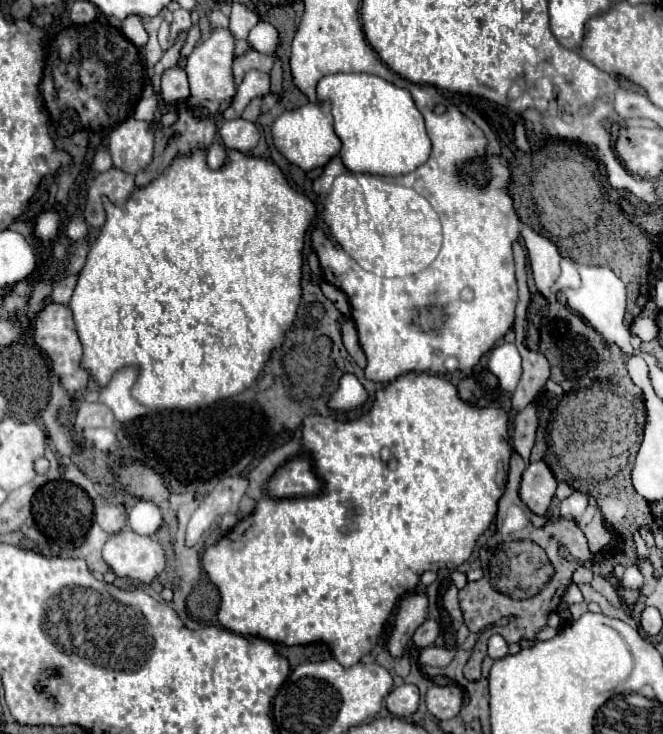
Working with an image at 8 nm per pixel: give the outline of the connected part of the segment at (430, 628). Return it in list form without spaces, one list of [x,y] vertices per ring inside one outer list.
[[[426,620],[412,636],[412,642],[416,648],[428,648],[434,644],[436,636],[440,634],[440,628],[438,628],[438,622],[434,620]]]

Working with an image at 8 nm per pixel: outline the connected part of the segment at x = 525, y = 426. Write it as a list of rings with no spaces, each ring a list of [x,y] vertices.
[[[528,406],[524,414],[518,414],[516,420],[516,442],[514,448],[522,454],[524,460],[530,456],[530,448],[534,446],[534,434],[536,434],[536,410],[534,406]]]

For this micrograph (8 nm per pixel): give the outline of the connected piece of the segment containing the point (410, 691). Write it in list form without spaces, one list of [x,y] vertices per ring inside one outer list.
[[[402,684],[388,694],[386,708],[390,710],[392,716],[408,718],[418,710],[418,702],[420,702],[418,688],[414,684]]]

